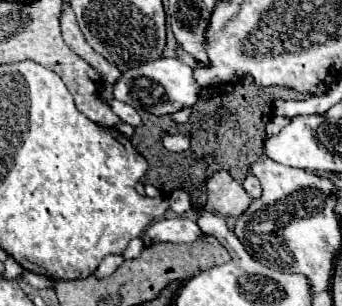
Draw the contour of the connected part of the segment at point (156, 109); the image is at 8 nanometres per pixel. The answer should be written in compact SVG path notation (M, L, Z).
M159 57L157 61L147 61L145 65L133 67L125 71L113 85L115 99L153 115L171 115L185 105L195 105L199 91L201 87L193 79L193 69L183 61L169 57Z

